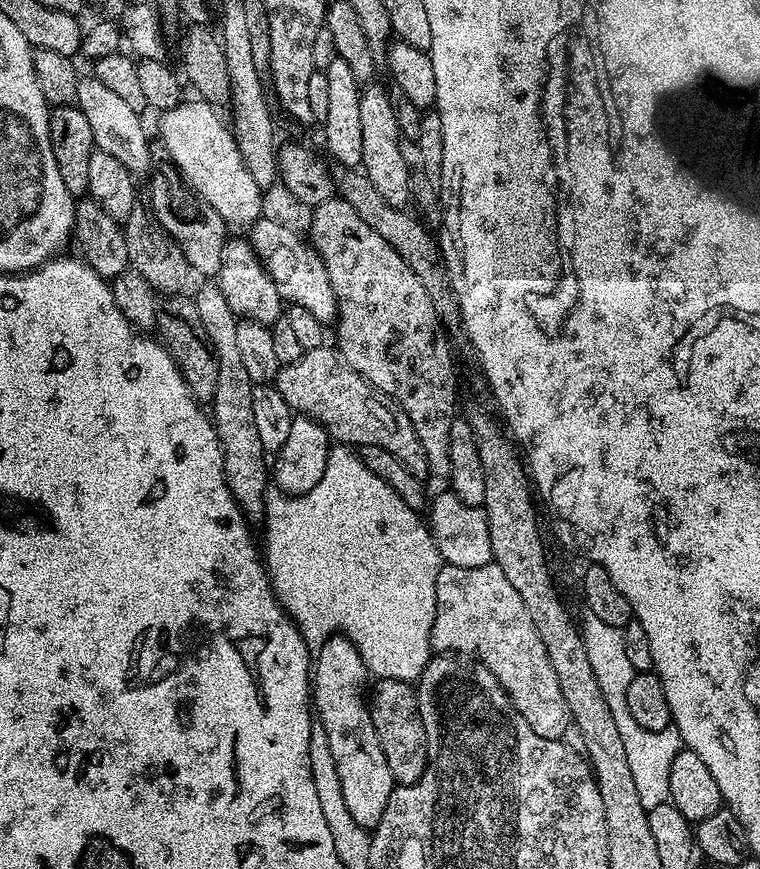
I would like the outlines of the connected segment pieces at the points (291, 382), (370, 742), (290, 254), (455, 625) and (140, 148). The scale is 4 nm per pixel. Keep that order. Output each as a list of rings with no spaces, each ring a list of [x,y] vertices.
[[[335,347],[310,348],[304,351],[302,358],[293,364],[285,364],[276,375],[274,386],[286,398],[293,413],[308,416],[327,430],[329,437],[340,446],[380,446],[389,454],[394,454],[410,474],[424,478],[428,474],[428,455],[414,430],[410,417],[401,412],[395,403],[389,402],[377,392],[360,373],[344,363]]]
[[[343,634],[329,636],[319,645],[314,656],[314,667],[310,672],[310,703],[318,717],[318,724],[324,727],[324,736],[328,739],[328,752],[332,755],[334,779],[342,782],[342,799],[346,802],[346,810],[354,817],[358,826],[369,830],[376,828],[382,818],[382,810],[386,810],[386,802],[390,802],[390,794],[394,787],[390,762],[386,762],[386,754],[380,745],[378,730],[374,730],[374,718],[370,707],[370,696],[364,692],[364,683],[370,680],[367,666],[362,662],[362,654]]]
[[[261,218],[251,225],[250,239],[252,249],[258,254],[258,258],[262,262],[262,266],[270,274],[272,281],[278,286],[278,294],[285,305],[297,304],[306,310],[310,310],[310,314],[314,314],[314,318],[318,318],[318,322],[322,322],[326,326],[332,326],[336,323],[336,299],[334,298],[334,286],[330,286],[330,278],[326,274],[326,266],[322,262],[322,258],[307,243],[300,241],[300,236],[292,228],[287,228],[280,220],[267,220]]]
[[[495,562],[486,566],[441,563],[436,583],[436,613],[432,627],[432,652],[459,654],[489,668],[511,698],[512,705],[530,722],[541,738],[563,740],[572,716],[568,713],[558,674],[550,666],[546,646],[510,578]]]
[[[85,75],[78,82],[78,90],[76,91],[75,107],[81,108],[86,114],[86,122],[90,122],[90,134],[94,134],[94,145],[99,151],[111,154],[114,158],[118,158],[118,162],[122,162],[122,166],[126,166],[126,170],[132,172],[133,177],[147,177],[153,171],[152,165],[152,148],[148,145],[148,132],[144,129],[141,113],[136,112],[123,100],[119,94],[114,94],[107,86],[102,86],[102,82],[98,82],[95,75]]]

